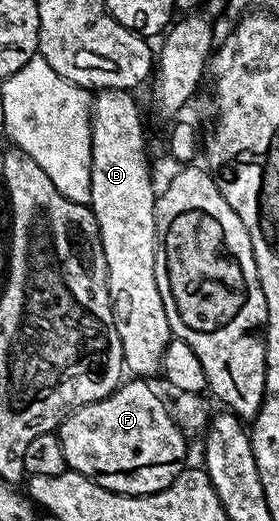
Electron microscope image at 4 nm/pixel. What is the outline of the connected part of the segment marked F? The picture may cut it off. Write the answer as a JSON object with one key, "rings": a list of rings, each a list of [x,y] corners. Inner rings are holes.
{"rings":[[[146,379],[123,380],[122,384],[104,399],[80,407],[62,420],[56,432],[69,472],[82,473],[92,479],[92,483],[108,491],[127,493],[133,497],[164,491],[182,474],[182,470],[188,465],[187,434],[174,422],[170,405],[158,398],[157,391],[150,384]]]}

